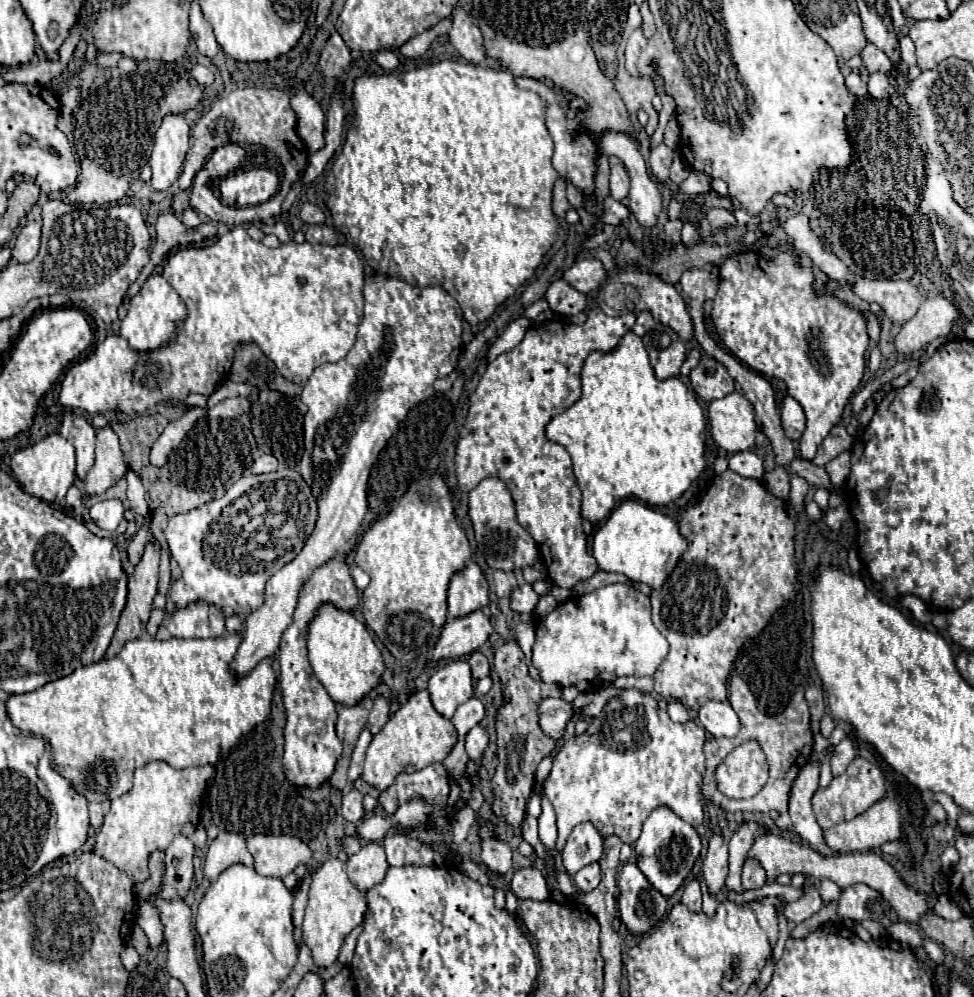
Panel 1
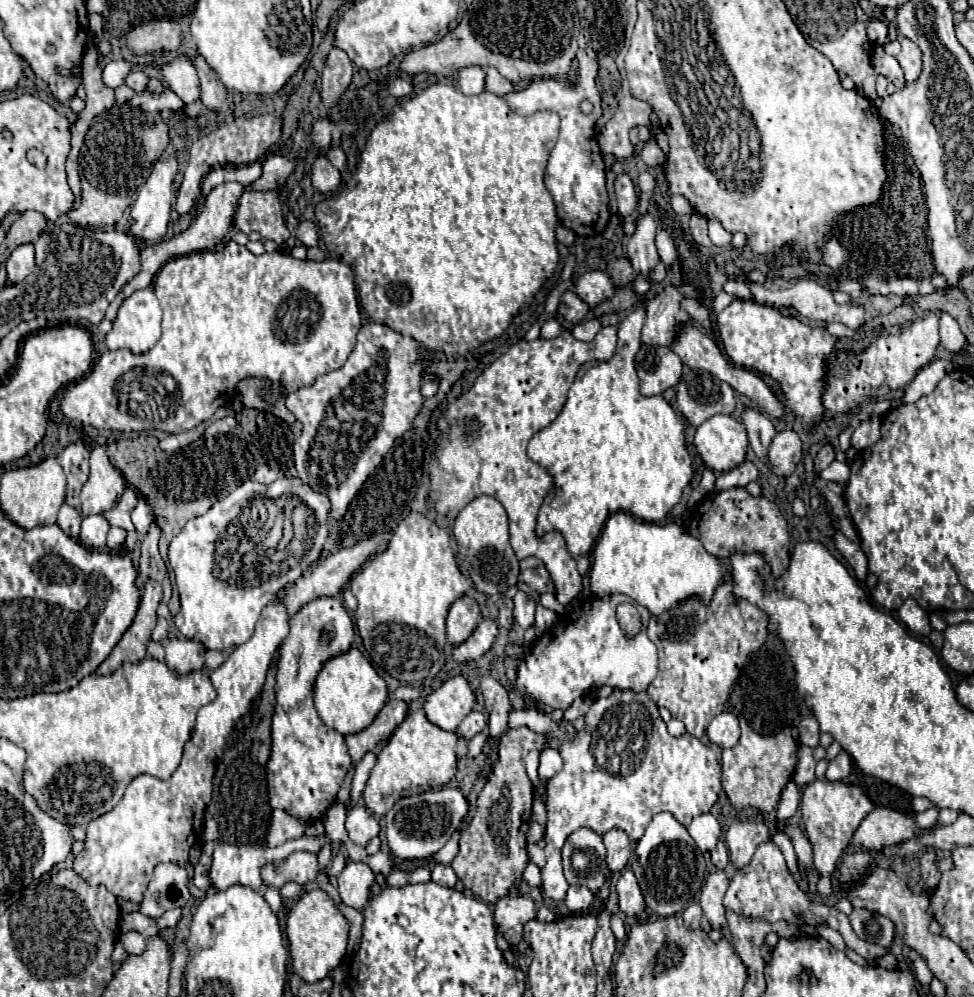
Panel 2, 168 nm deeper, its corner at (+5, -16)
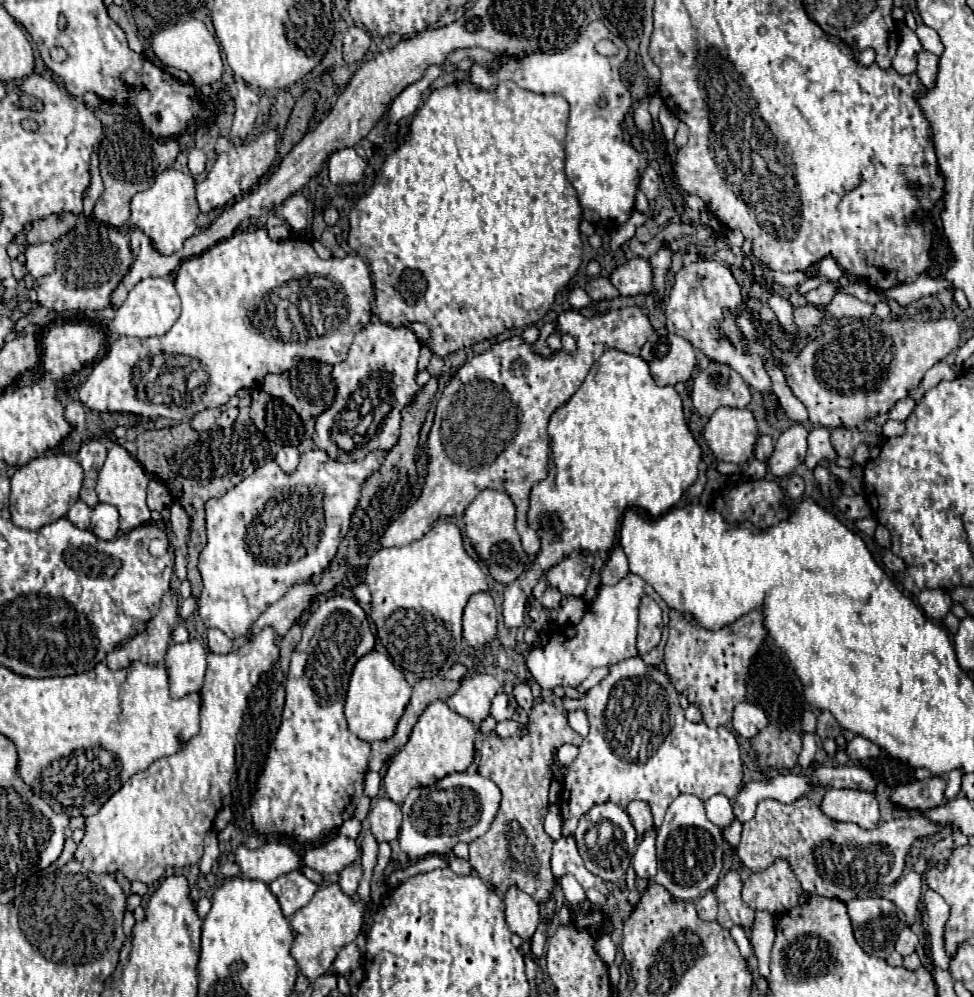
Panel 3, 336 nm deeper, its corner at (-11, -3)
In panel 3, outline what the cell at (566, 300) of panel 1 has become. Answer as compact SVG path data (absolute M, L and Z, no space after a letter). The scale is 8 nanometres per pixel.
M596 277L590 283L586 283L584 291L590 295L590 299L600 301L600 299L612 299L618 297L618 291L612 287L612 283L606 277Z

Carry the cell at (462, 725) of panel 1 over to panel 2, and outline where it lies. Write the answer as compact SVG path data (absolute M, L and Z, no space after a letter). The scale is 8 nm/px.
M470 712L464 720L462 720L462 724L460 724L460 728L458 728L458 736L466 736L468 740L470 738L474 738L478 732L482 732L484 728L486 728L486 724L488 724L488 720L486 720L486 716L482 714L482 712Z

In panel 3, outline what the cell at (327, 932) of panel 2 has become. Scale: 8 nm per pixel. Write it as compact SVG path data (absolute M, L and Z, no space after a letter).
M362 867L362 869L363 877L357 889L357 894L359 896L358 901L354 901L352 897L348 897L348 895L340 889L338 883L330 883L330 885L318 889L318 891L314 893L314 897L310 899L310 903L304 905L300 911L296 911L296 915L292 915L292 919L290 919L290 925L292 925L292 931L294 931L292 955L294 955L296 963L298 963L300 973L302 973L308 981L314 981L314 979L318 979L320 975L324 975L324 973L328 971L328 967L332 965L332 961L336 959L338 951L340 951L342 947L346 947L348 943L352 943L352 941L360 935L360 931L362 931L362 921L364 921L366 904L370 899L370 883L372 880L372 875L370 875L370 873L366 873L366 877L364 877L364 867Z

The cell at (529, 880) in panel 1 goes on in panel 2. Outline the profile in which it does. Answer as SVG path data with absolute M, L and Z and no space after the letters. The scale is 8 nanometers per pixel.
M504 896L494 904L496 930L506 938L510 946L518 946L522 940L522 928L536 916L534 902L524 896Z

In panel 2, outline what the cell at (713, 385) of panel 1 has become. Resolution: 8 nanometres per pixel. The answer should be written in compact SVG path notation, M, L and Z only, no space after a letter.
M686 368L676 386L676 408L690 426L700 426L714 414L732 414L734 390L710 372Z

